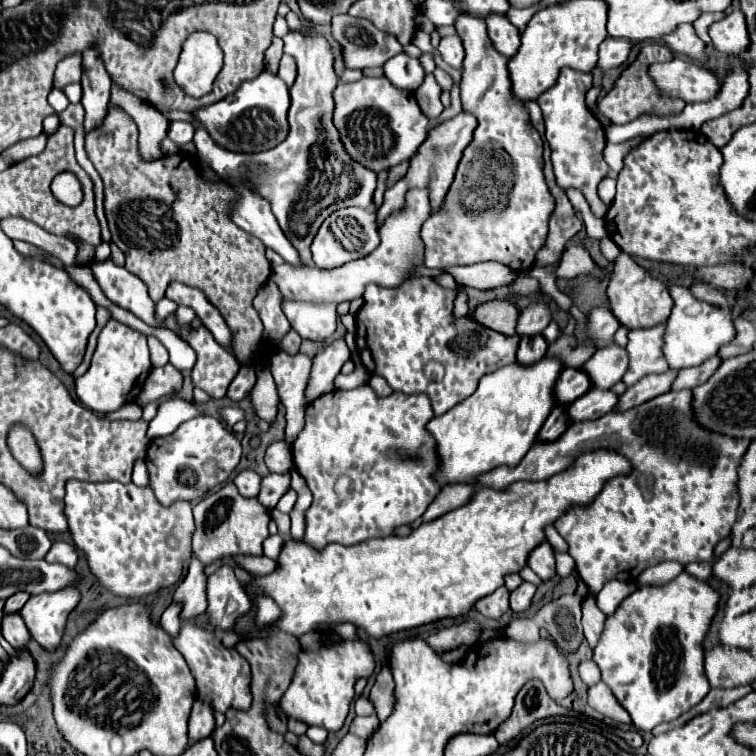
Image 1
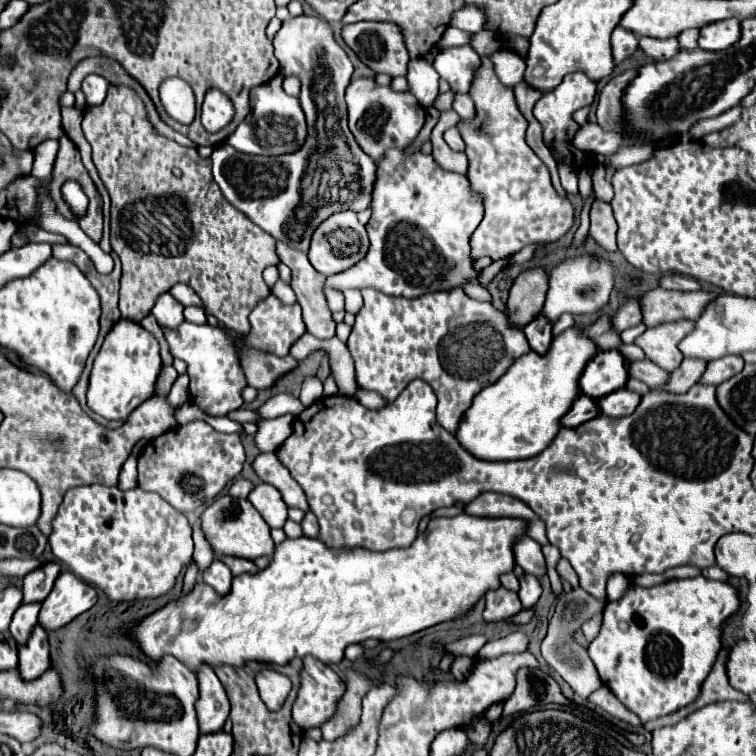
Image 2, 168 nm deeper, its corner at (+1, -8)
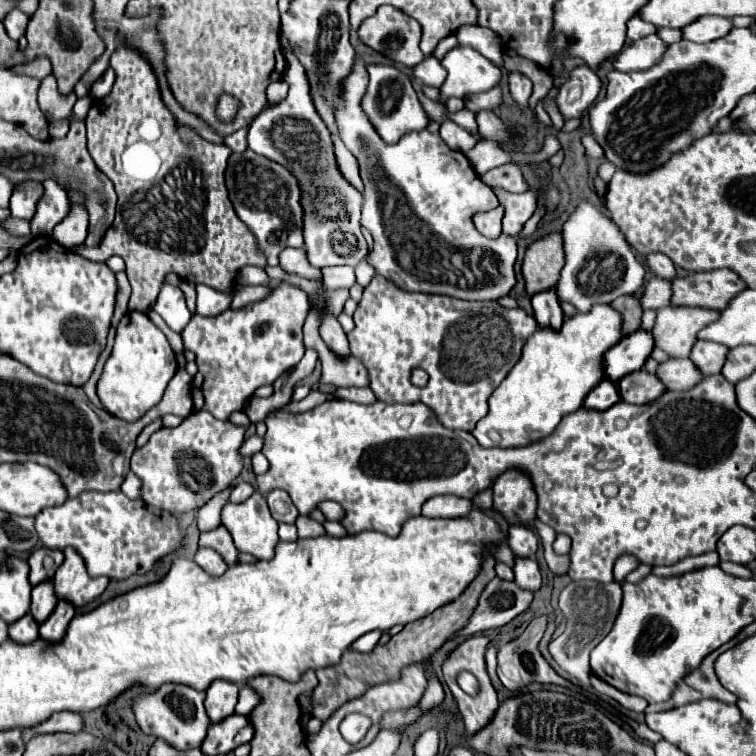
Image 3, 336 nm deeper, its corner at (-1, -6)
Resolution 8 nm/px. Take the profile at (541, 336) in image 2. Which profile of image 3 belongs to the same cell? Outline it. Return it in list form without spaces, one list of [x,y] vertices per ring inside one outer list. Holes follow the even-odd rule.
[[[555,288],[533,294],[531,302],[533,302],[533,310],[535,310],[535,320],[539,326],[549,326],[553,330],[561,328],[563,308],[561,308],[561,302],[559,302]]]

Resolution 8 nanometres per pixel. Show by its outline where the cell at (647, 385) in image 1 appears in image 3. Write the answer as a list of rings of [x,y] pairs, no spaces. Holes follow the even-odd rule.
[[[697,340],[697,344],[691,350],[691,360],[697,364],[697,368],[703,374],[719,374],[723,368],[723,362],[727,358],[727,346],[719,346],[719,342],[703,342]]]

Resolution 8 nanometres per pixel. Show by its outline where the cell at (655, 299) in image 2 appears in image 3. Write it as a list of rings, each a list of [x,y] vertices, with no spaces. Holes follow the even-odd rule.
[[[727,268],[689,274],[673,280],[671,304],[723,310],[723,306],[727,306],[727,302],[731,302],[731,298],[745,286],[747,284]]]

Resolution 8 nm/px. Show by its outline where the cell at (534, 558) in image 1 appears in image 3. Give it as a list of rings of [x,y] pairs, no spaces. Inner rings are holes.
[[[509,526],[509,538],[507,538],[511,550],[515,556],[521,556],[521,558],[535,558],[535,552],[537,552],[537,534],[531,530],[531,528],[525,528],[525,526]]]

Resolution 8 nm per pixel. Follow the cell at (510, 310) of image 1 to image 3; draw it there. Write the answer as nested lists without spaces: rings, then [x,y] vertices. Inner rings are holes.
[[[551,232],[545,238],[529,244],[523,260],[523,276],[527,292],[537,294],[553,288],[559,280],[563,262],[565,254],[561,232]]]

